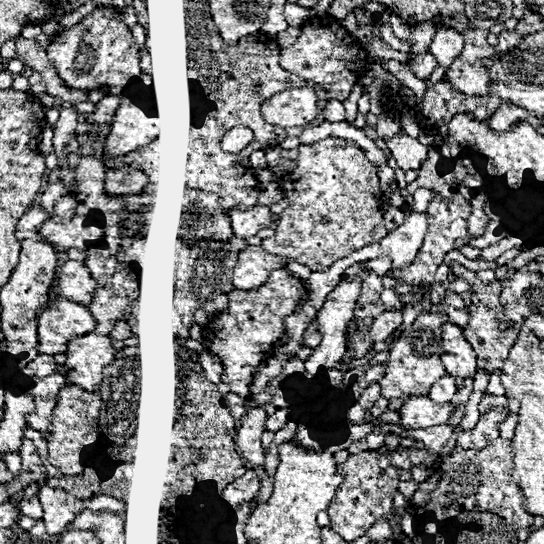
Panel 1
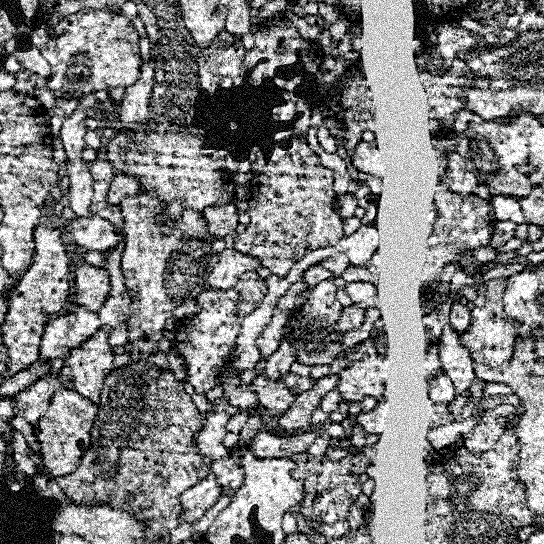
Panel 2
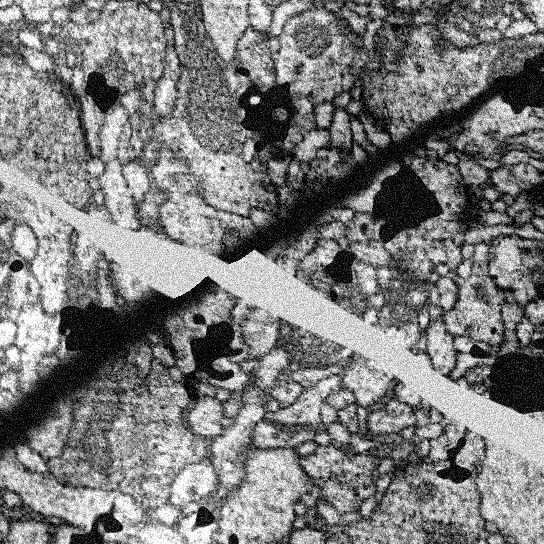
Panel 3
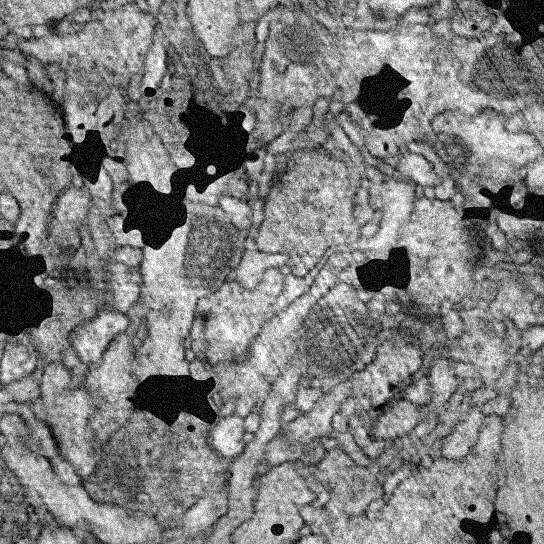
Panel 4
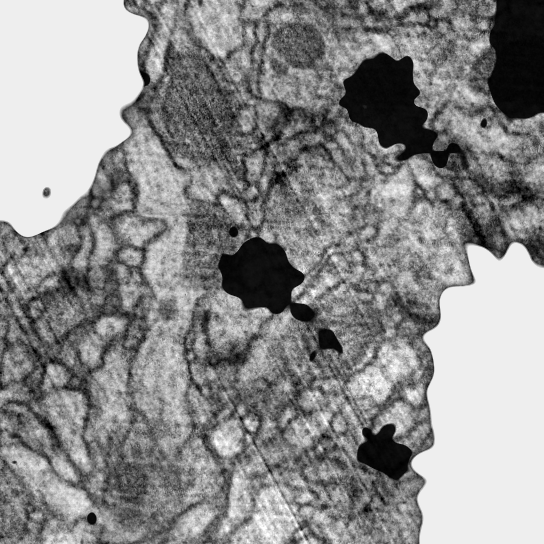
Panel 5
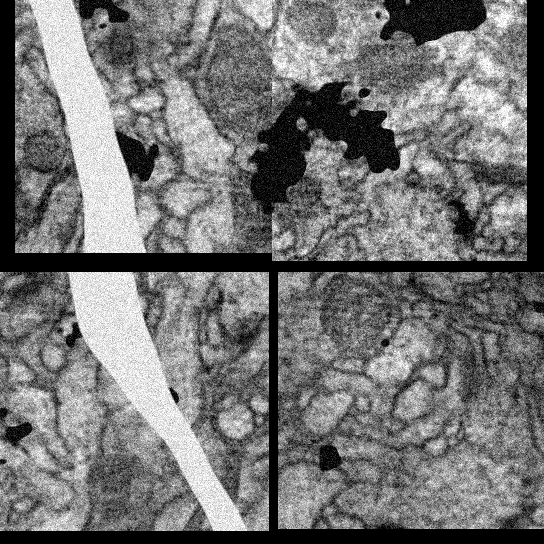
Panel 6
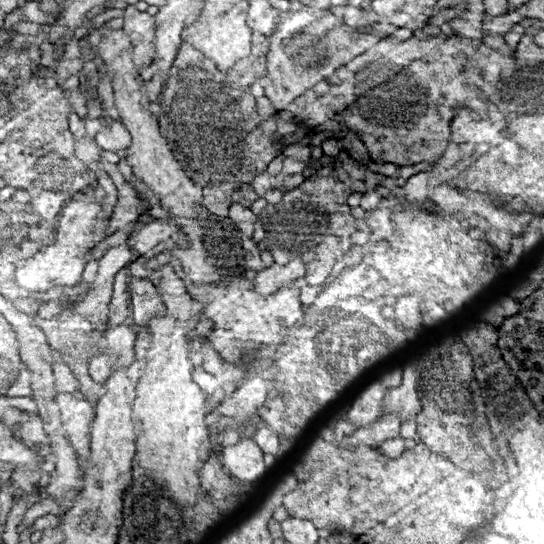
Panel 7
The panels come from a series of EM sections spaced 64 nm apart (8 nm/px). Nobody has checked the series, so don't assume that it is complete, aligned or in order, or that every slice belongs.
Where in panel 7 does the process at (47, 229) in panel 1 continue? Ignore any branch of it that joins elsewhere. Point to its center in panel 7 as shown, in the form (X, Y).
(158, 237)

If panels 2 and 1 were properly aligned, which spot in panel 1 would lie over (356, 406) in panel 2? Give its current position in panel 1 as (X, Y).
(396, 404)

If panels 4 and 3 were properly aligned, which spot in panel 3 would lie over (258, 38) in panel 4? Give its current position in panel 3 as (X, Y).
(271, 37)

